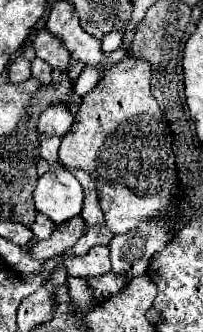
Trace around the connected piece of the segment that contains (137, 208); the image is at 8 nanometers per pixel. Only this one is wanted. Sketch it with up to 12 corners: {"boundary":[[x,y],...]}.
{"boundary":[[151,66],[83,96],[59,160],[87,170],[113,234],[179,194]]}

